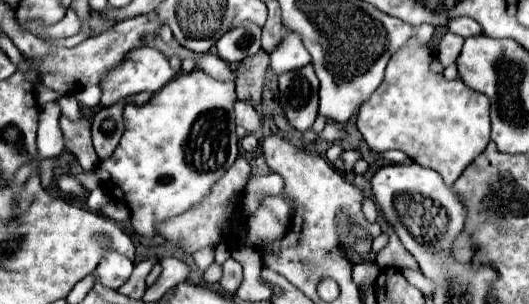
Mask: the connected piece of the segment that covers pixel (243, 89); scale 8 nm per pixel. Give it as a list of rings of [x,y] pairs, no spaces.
[[[259,50],[243,62],[245,70],[237,70],[237,98],[257,108],[261,104],[265,72],[269,68],[269,54],[265,50]]]

